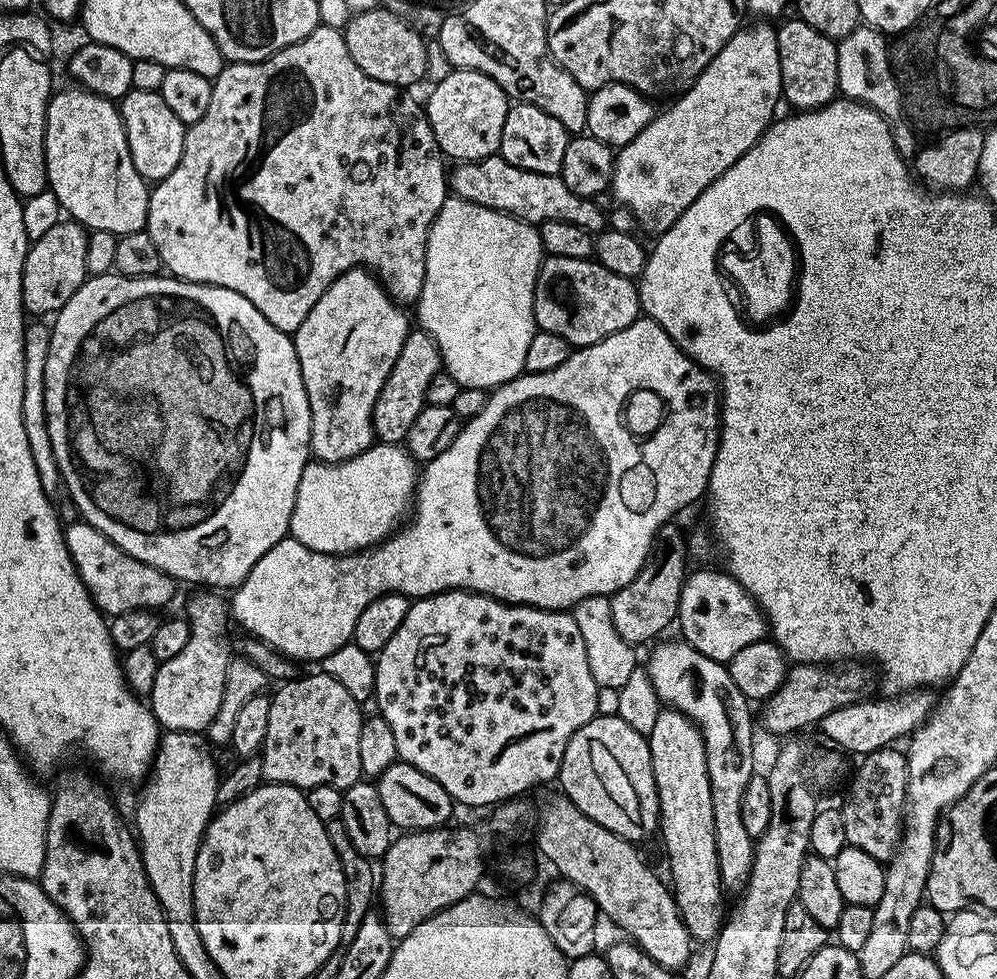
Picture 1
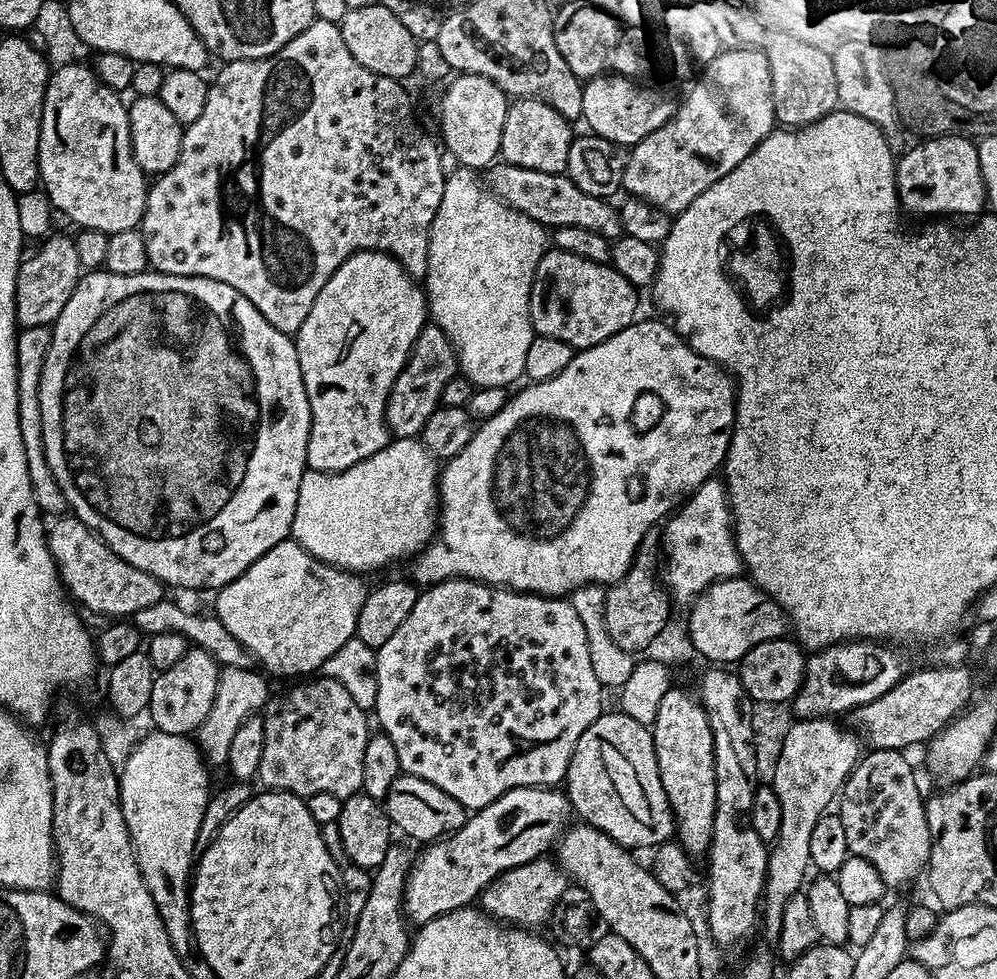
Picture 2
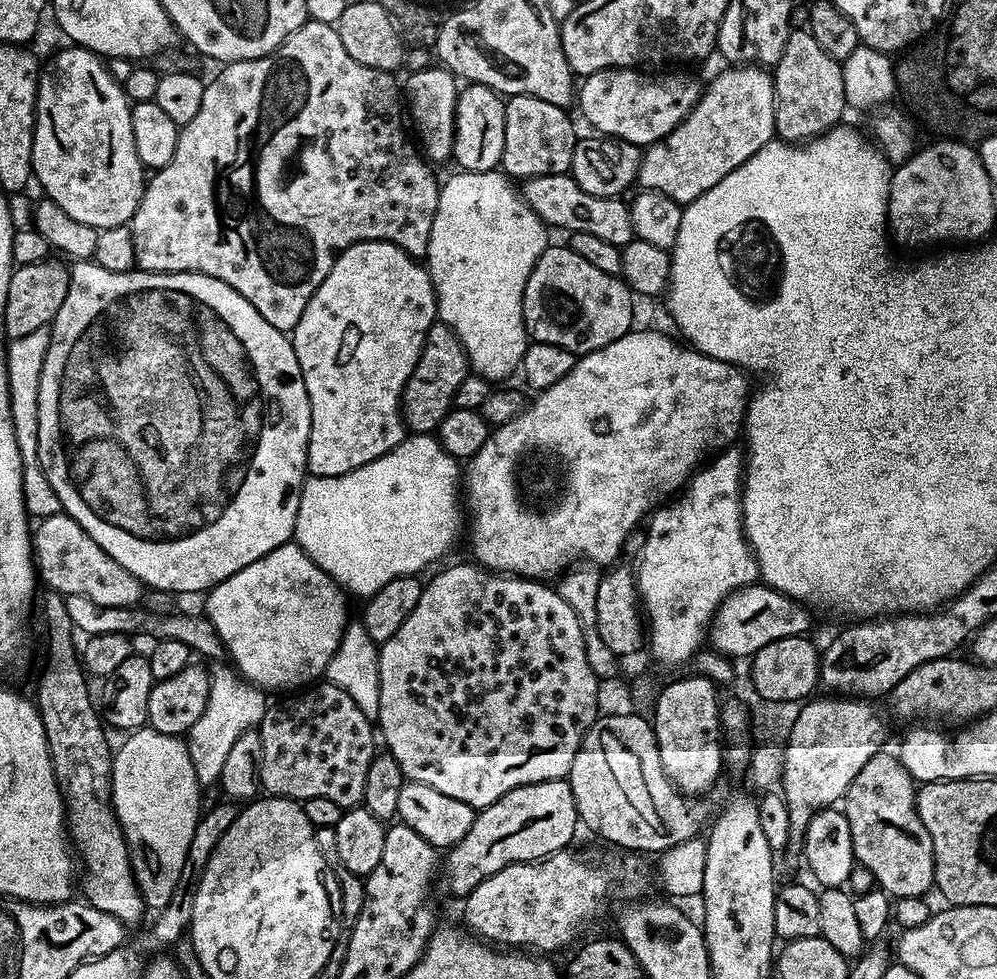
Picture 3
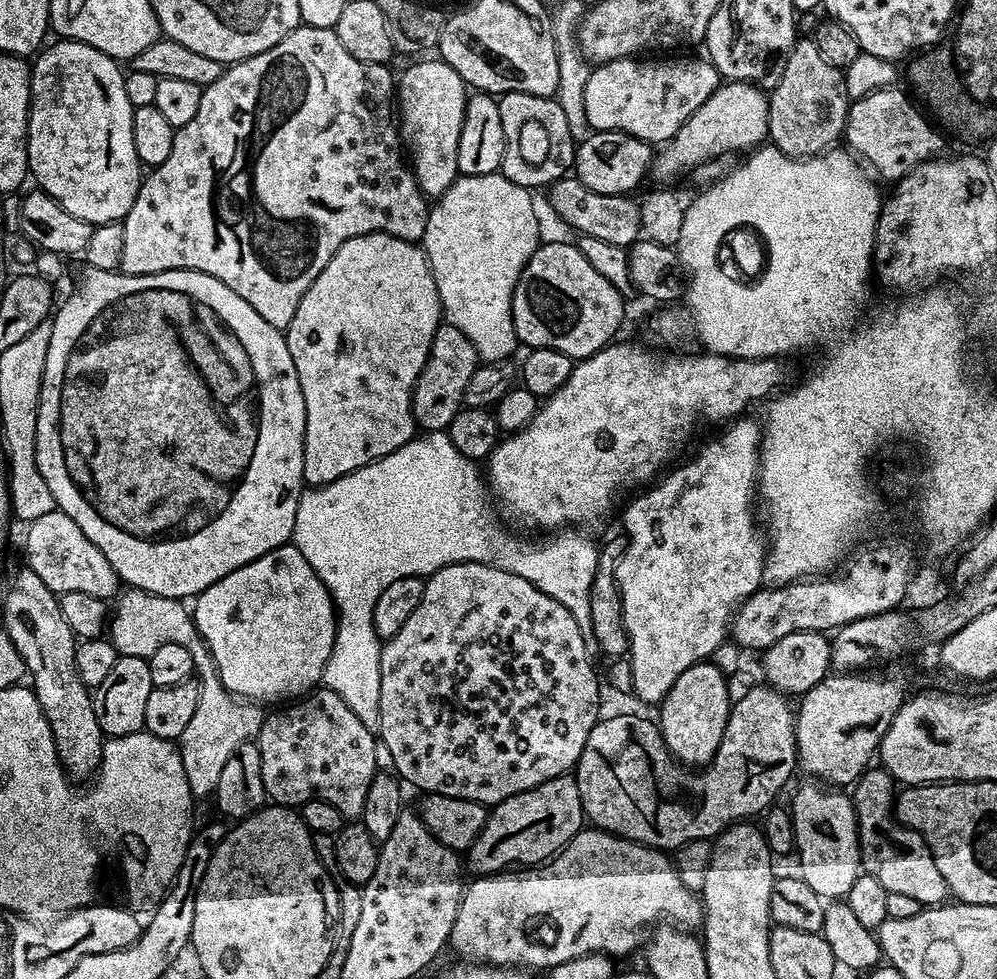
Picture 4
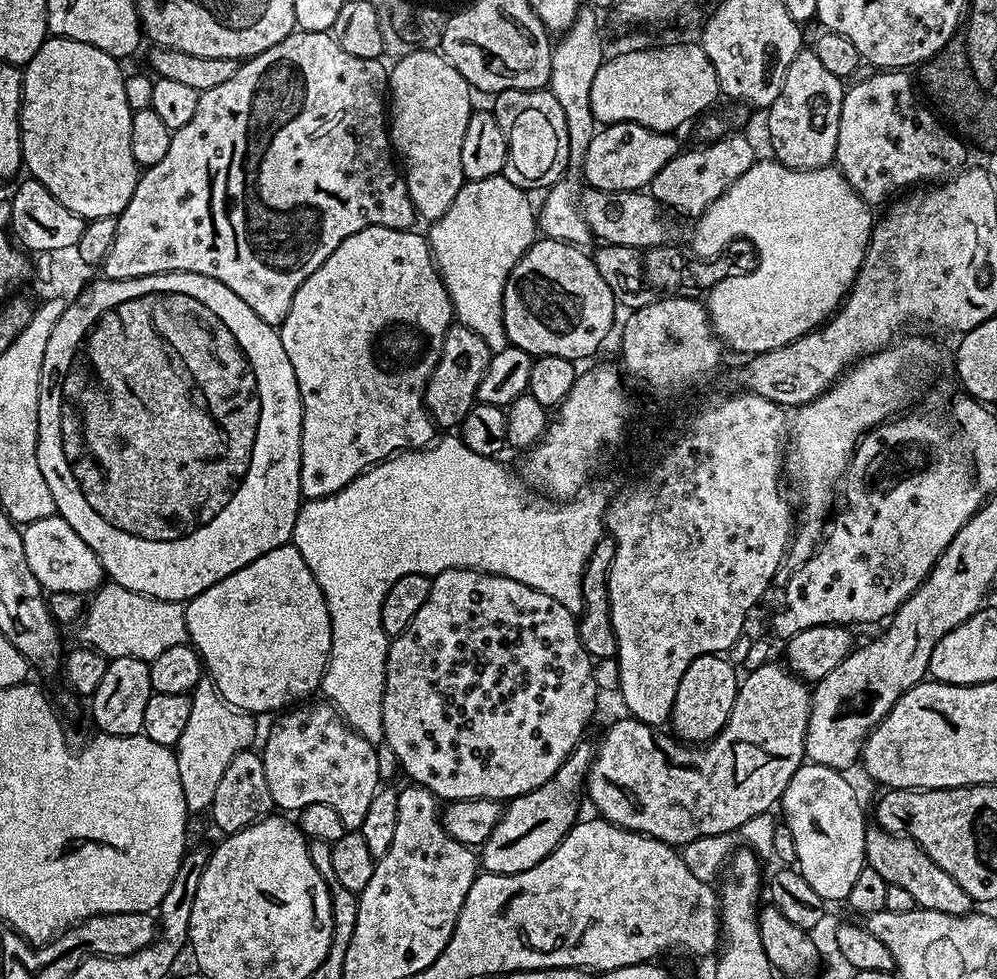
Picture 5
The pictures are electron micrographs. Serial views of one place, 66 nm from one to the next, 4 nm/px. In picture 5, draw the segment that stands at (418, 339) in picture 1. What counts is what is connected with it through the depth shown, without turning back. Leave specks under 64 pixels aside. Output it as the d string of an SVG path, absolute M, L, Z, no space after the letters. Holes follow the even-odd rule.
M453 322L446 330L446 342L442 346L438 366L434 366L434 374L430 374L430 382L424 391L424 404L427 406L428 413L431 414L432 422L437 429L455 429L466 418L466 414L470 414L470 410L478 402L476 391L479 383L482 382L483 374L490 366L493 353L493 349L488 348L486 342L482 342L482 338L478 338L478 334L474 334L474 330L470 330L465 324Z

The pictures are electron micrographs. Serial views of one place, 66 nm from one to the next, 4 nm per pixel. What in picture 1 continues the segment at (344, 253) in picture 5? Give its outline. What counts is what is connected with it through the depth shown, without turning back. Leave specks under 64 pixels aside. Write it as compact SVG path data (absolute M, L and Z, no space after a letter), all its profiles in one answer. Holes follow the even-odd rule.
M351 268L344 272L333 284L314 302L314 310L306 314L302 326L294 333L294 343L296 353L298 354L298 366L302 370L302 382L306 386L306 398L310 402L310 414L312 415L312 447L311 455L321 464L337 464L346 462L358 454L362 454L367 448L372 447L374 437L372 434L372 415L374 414L374 402L378 402L378 394L382 394L382 386L386 386L386 378L390 378L390 370L394 370L394 362L398 362L398 354L402 354L402 346L406 342L410 325L408 325L408 316L403 307L397 304L395 299L384 289L384 285L376 279L373 273L363 268Z

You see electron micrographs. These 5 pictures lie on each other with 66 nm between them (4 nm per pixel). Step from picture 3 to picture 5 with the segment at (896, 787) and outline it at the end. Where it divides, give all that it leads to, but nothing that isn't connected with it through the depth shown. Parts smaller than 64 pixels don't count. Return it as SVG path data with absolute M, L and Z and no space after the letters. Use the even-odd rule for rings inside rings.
M868 826L865 830L865 854L867 867L878 870L886 882L894 886L902 886L914 897L918 908L926 910L938 910L942 914L954 914L955 916L966 916L973 911L974 901L942 866L935 864L925 854L922 846L918 846L909 836L895 836L879 826Z

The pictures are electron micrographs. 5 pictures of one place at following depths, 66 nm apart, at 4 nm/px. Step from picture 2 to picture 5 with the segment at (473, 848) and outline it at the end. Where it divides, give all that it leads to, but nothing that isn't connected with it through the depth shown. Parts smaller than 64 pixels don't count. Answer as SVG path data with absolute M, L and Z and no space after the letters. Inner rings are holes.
M581 742L568 755L568 760L556 772L556 775L542 786L530 790L521 796L507 801L501 811L500 821L494 826L490 838L478 852L478 860L483 871L518 874L522 870L530 870L530 866L538 866L546 854L550 854L566 838L566 834L577 823L576 791L586 784L588 768L592 765L593 745Z

